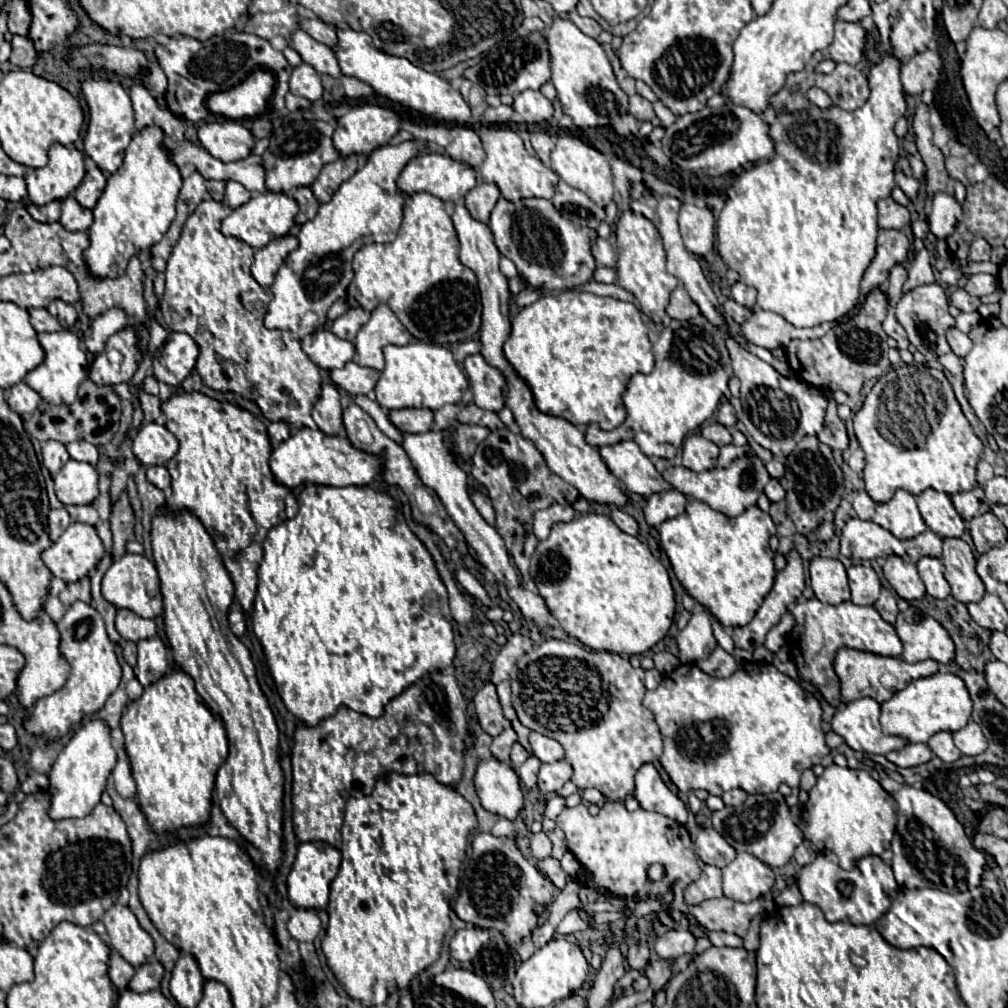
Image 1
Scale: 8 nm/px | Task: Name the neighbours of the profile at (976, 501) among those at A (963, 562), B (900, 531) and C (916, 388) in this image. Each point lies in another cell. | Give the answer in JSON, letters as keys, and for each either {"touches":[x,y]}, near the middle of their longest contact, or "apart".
{"A":"apart","B":"apart","C":{"touches":[964,491]}}

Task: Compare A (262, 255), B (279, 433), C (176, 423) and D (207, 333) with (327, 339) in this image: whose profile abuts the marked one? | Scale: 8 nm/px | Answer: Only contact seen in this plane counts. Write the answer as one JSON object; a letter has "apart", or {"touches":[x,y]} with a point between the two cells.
{"A":"apart","B":"apart","C":"apart","D":{"touches":[309,358]}}

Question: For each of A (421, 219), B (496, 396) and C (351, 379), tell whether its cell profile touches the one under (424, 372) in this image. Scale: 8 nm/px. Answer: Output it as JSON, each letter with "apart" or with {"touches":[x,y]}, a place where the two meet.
{"A":{"touches":[431,342]},"B":{"touches":[466,378]},"C":{"touches":[377,381]}}

